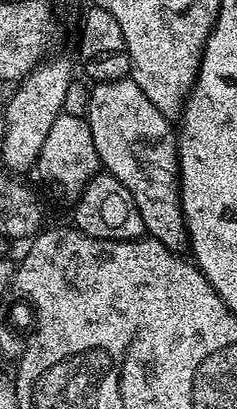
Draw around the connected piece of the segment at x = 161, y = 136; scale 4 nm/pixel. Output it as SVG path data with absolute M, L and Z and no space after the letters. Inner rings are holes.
M130 78L95 84L92 89L91 97L87 100L85 119L93 134L93 146L99 155L100 165L110 175L117 177L129 194L133 194L133 202L137 202L137 210L141 210L146 235L161 242L161 246L170 252L182 253L189 241L183 218L183 200L179 196L179 142L172 121L161 110L157 110L149 98L145 98L141 86L137 86Z

